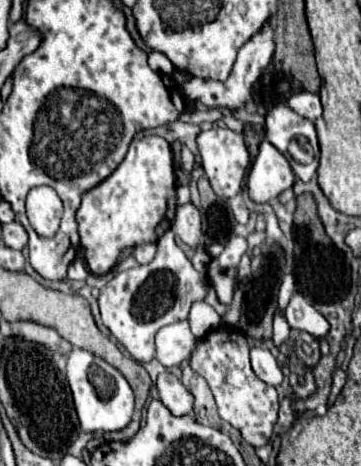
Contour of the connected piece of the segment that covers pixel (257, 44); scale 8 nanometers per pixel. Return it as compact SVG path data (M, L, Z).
M266 21L262 25L262 29L240 47L238 61L236 61L236 65L234 65L234 69L232 69L232 73L230 73L230 77L228 77L226 83L222 83L222 85L210 85L210 79L192 77L190 81L182 83L182 87L180 87L182 95L188 97L190 101L200 101L206 107L240 109L246 101L252 99L252 91L254 91L254 87L256 87L262 71L268 67L268 63L270 63L270 59L274 55L274 49L276 49L276 45L274 45L274 27L272 27L270 21Z

